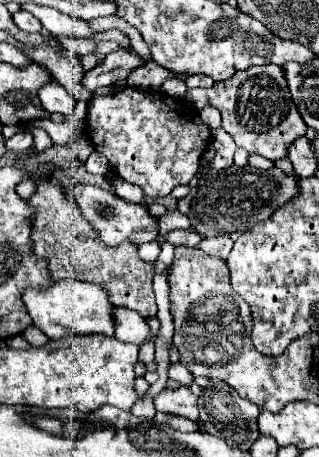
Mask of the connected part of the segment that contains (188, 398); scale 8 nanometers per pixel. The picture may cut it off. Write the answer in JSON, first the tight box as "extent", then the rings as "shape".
{"extent":[155,387,205,433],"shape":[[[179,387],[175,391],[161,391],[155,397],[155,407],[157,411],[179,415],[185,419],[193,419],[199,425],[199,431],[205,433],[205,425],[199,419],[199,407],[197,407],[197,397],[189,391],[189,387]]]}

